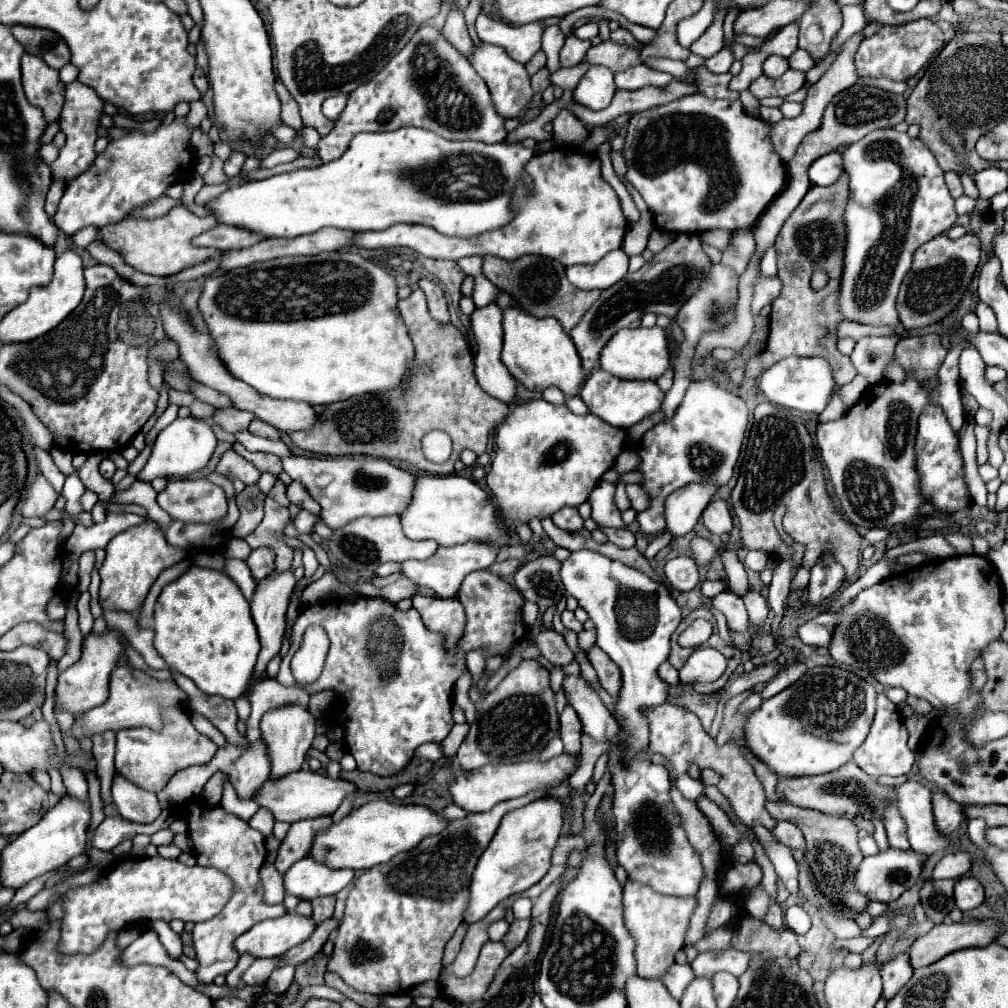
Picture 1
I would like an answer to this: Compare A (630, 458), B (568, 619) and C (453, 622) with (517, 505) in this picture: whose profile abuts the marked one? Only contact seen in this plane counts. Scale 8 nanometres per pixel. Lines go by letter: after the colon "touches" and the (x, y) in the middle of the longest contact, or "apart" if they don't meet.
A: touches (617, 457)
B: apart
C: apart

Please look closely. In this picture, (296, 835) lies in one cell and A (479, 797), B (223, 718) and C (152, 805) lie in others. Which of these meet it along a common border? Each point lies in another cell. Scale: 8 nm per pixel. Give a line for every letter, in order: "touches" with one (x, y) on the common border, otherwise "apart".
A: apart
B: apart
C: apart

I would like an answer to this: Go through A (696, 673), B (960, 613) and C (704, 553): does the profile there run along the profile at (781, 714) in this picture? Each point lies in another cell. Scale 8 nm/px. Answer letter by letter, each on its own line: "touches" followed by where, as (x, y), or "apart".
A: apart
B: touches (850, 670)
C: apart

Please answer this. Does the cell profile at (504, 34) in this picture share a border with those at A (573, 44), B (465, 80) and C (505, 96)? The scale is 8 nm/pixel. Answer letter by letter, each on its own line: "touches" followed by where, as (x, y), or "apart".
A: apart
B: apart
C: touches (505, 51)

